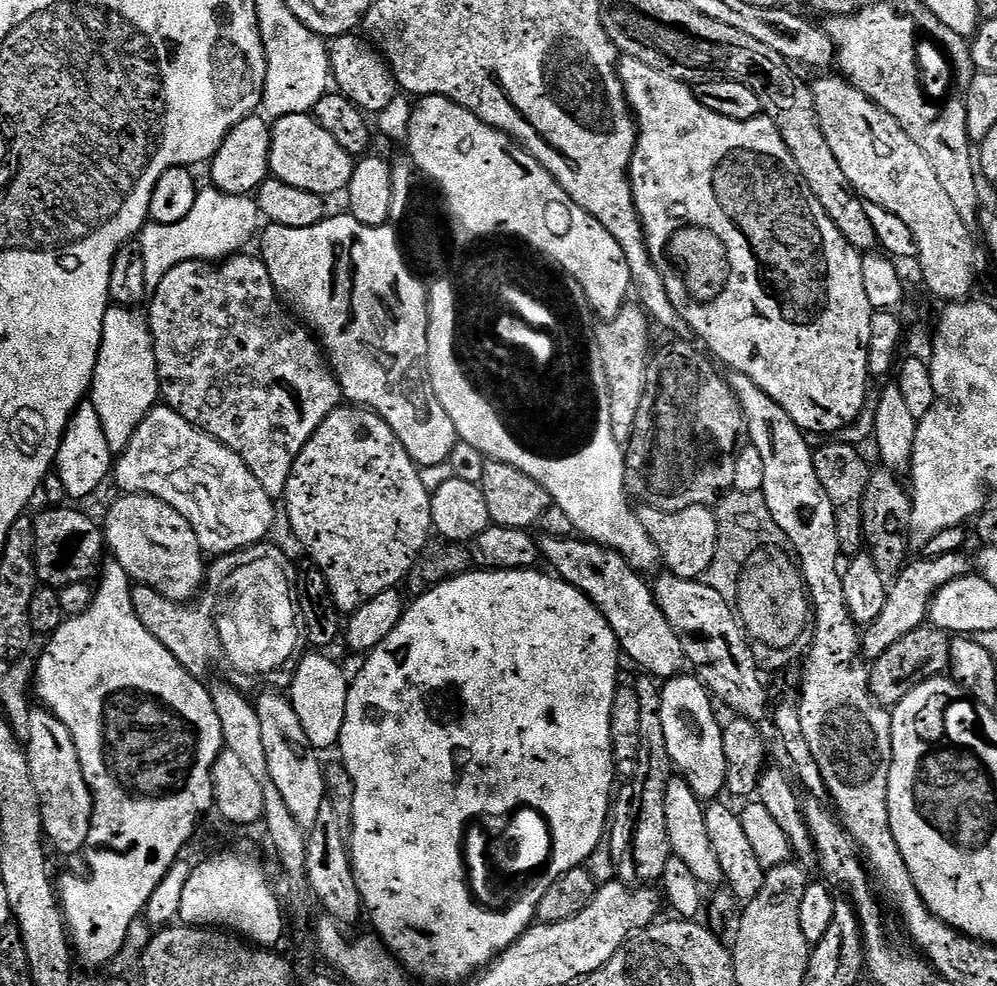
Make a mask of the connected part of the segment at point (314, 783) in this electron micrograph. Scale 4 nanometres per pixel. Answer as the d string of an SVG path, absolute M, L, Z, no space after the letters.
M264 692L255 697L254 705L262 726L263 749L266 750L270 776L286 801L294 822L311 830L314 822L318 822L318 810L322 810L326 803L325 765L316 757L319 756L317 749L313 748L310 738L306 738L306 730L302 730L302 722L298 722L298 714L294 714L291 699L285 693L283 696L280 692Z

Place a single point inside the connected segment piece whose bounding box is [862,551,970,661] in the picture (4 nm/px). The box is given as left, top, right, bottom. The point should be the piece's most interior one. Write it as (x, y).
(910, 597)

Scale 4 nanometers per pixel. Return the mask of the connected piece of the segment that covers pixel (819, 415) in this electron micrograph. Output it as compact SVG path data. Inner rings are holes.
M624 56L618 67L638 129L630 169L634 202L640 221L644 224L644 237L648 240L652 261L663 274L670 300L674 302L680 317L688 323L693 333L696 331L704 339L703 347L721 365L729 364L732 372L746 374L758 387L766 390L766 394L770 394L770 398L774 398L774 402L778 402L778 406L782 406L782 410L786 410L786 414L790 414L790 418L794 418L794 422L805 432L832 434L842 431L863 414L864 403L868 400L868 347L874 309L870 298L866 298L866 286L862 283L861 253L850 246L850 242L842 238L838 226L830 222L830 214L822 210L822 202L818 202L810 186L806 186L806 178L802 178L794 158L790 158L790 150L786 150L782 134L767 116L761 114L750 121L736 121L722 114L714 114L714 110L706 110L706 106L702 106L695 91L684 81L670 78L654 70L654 66L638 62L638 58L633 56Z

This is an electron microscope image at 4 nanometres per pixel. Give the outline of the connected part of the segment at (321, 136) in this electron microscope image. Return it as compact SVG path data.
M311 115L282 117L272 124L270 172L287 186L332 198L335 192L343 193L347 189L353 167L354 157L342 150L342 146L338 146L334 137L326 134Z

